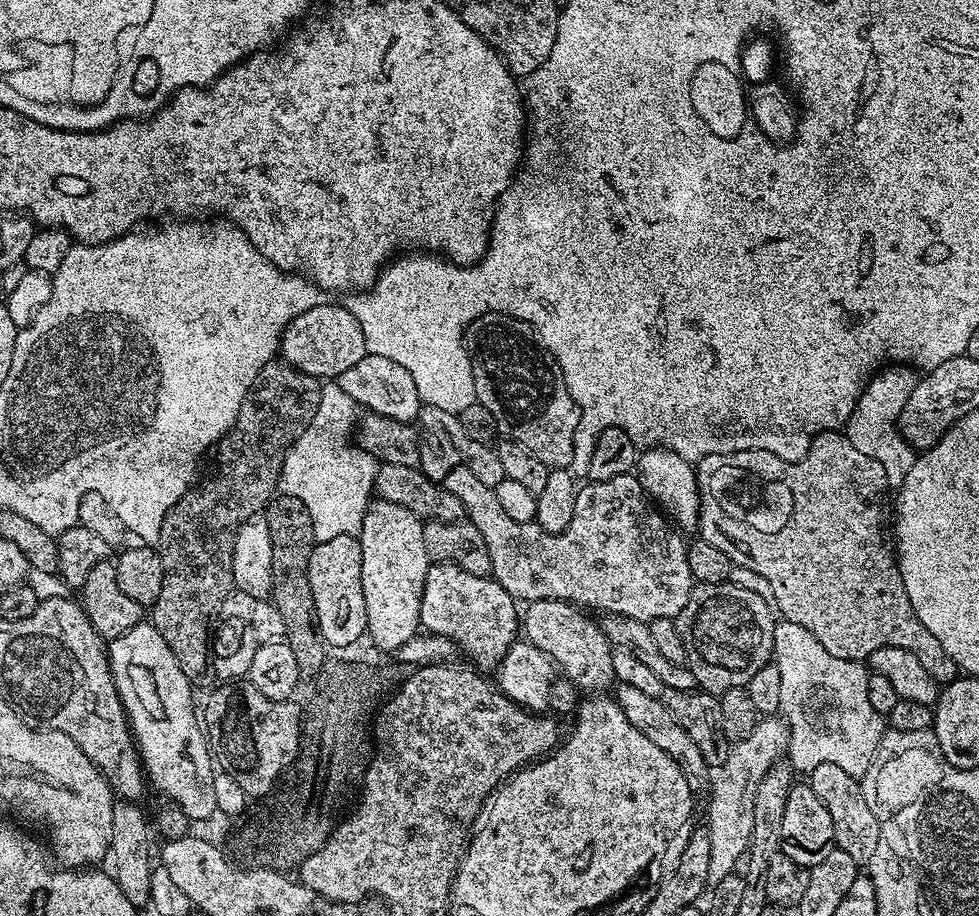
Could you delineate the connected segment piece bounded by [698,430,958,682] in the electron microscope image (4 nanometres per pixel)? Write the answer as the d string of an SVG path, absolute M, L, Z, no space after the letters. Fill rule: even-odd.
M837 430L817 434L812 440L810 450L801 460L783 460L778 458L778 454L770 454L770 450L742 450L730 454L710 454L699 461L698 468L703 475L704 472L708 475L706 491L702 496L704 501L710 502L706 516L708 520L714 522L714 532L718 524L724 534L724 538L716 538L718 550L722 550L722 554L732 559L735 567L754 570L762 574L766 582L770 582L771 603L783 619L798 622L798 626L810 630L810 634L814 634L814 638L818 638L818 642L822 642L822 646L826 646L826 650L830 650L834 658L864 662L870 654L874 654L874 650L882 646L898 646L902 650L910 650L910 654L914 654L914 658L918 658L918 662L922 662L922 666L926 666L926 670L930 670L930 674L938 682L956 679L958 669L954 658L950 658L950 654L942 650L942 642L938 642L938 638L934 638L934 634L930 634L930 630L922 626L918 614L914 614L914 606L910 606L906 586L902 586L902 574L894 555L894 500L890 492L888 496L890 477L888 471L882 466L882 462L865 454L863 448L854 446L843 431Z

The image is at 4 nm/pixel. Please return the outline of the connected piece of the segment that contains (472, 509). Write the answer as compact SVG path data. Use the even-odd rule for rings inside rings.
M460 468L458 474L458 495L464 504L467 523L474 525L478 534L482 534L486 540L486 550L490 552L492 563L490 575L500 583L502 590L512 595L513 600L567 600L593 613L613 612L616 616L643 622L651 622L663 616L675 618L682 606L686 606L694 587L688 561L688 544L666 519L665 513L653 503L635 475L585 483L585 488L581 487L576 493L568 527L545 530L536 522L514 522L514 518L502 510L495 491L478 482L478 478L474 478L468 468Z

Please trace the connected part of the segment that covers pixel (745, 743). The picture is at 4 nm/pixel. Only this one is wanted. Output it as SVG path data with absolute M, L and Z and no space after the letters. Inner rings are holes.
M773 714L761 718L754 730L746 738L735 741L728 749L726 762L715 769L714 779L710 784L708 800L708 821L706 827L710 834L710 878L709 885L722 882L722 878L737 871L736 863L747 857L752 846L754 830L754 798L762 778L776 761L788 752L789 730L779 715Z

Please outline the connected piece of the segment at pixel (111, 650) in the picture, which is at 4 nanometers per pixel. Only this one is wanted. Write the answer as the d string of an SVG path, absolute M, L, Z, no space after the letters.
M142 622L126 630L126 634L122 634L117 640L111 641L106 651L108 664L112 667L112 681L116 683L120 701L124 704L124 714L128 717L140 753L147 783L151 787L153 784L166 796L164 798L177 804L187 814L189 821L208 820L212 815L216 816L218 811L212 785L214 756L210 751L210 741L205 729L198 719L198 712L196 716L196 708L192 705L194 684L186 674L182 674L182 666L178 666L178 658L174 658L170 646L166 646L166 638L162 638L162 634L158 634L158 630L150 622Z

